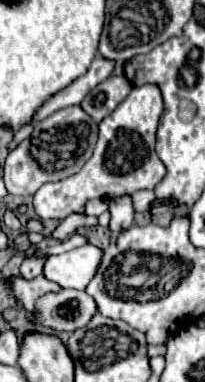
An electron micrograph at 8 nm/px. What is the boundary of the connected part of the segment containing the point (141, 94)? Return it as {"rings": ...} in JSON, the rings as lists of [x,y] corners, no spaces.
{"rings":[[[156,85],[132,87],[130,95],[112,111],[112,115],[100,121],[100,137],[94,155],[88,163],[68,179],[46,183],[34,195],[34,211],[40,219],[66,219],[72,211],[84,213],[84,205],[90,199],[116,199],[120,195],[132,195],[138,189],[154,189],[166,175],[166,167],[154,151],[156,127],[162,115],[162,93]]]}

